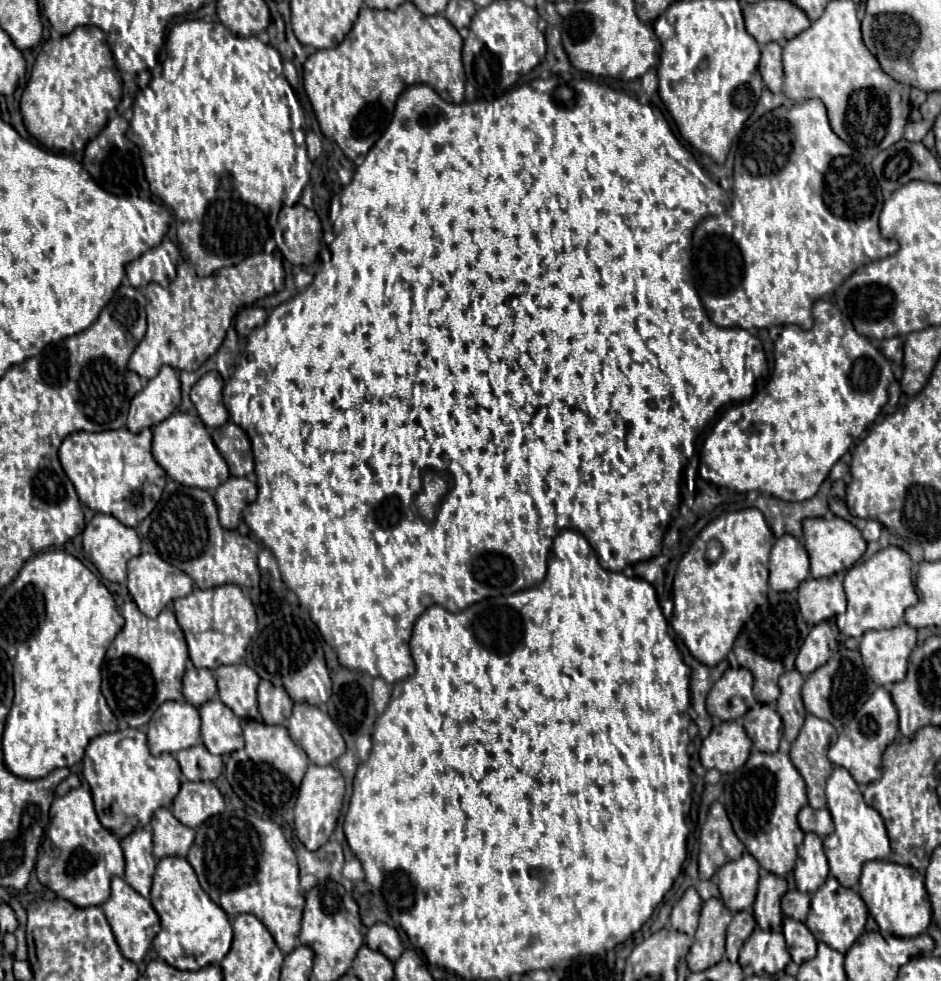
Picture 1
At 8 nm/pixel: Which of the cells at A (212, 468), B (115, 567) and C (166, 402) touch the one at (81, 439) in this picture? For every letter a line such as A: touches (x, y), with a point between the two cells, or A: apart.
A: touches (154, 457)
B: touches (117, 519)
C: touches (136, 432)

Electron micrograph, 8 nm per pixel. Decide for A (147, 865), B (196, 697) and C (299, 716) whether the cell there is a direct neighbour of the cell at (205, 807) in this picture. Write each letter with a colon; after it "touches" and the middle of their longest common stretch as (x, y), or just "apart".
A: apart
B: apart
C: apart

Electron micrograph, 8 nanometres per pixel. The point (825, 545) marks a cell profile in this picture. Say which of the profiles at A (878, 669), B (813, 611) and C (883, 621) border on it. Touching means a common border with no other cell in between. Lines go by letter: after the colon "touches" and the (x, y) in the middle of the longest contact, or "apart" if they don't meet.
A: apart
B: touches (824, 576)
C: touches (852, 566)

